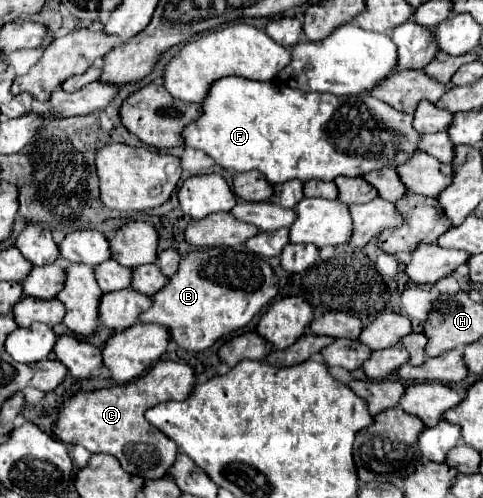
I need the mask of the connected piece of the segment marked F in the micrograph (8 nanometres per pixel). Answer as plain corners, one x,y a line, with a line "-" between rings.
223,77
211,83
207,97
201,101
201,107
201,115
183,129
183,143
187,147
203,151
223,169
257,169
273,185
291,179
299,179
303,183
311,179
333,181
337,175
359,177
379,167
397,167
415,153
419,141
419,133
415,133
411,127
411,115
399,113
387,103
365,95
337,97
331,93
305,93
273,81

